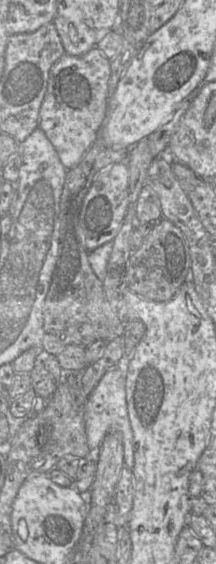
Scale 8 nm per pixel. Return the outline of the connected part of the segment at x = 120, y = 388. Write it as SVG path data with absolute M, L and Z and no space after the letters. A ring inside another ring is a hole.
M117 364L103 375L87 397L84 405L84 421L90 450L99 448L105 436L110 432L119 432L124 447L124 465L132 469L134 466L134 438L126 403L126 372L126 370L121 370Z

